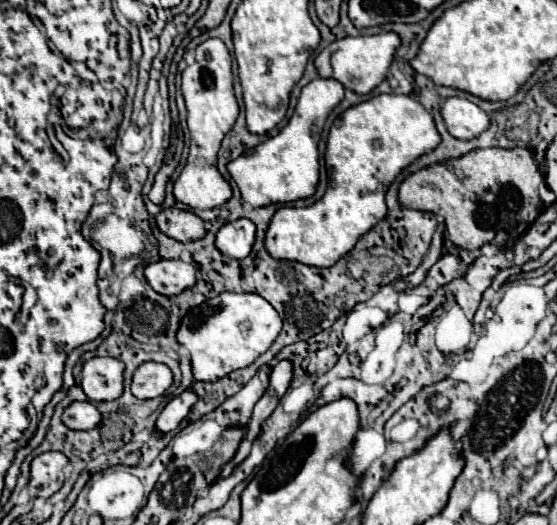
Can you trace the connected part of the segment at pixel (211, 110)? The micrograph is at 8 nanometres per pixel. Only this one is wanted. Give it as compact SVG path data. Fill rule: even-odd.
M212 37L196 47L194 63L182 71L182 95L186 99L187 127L190 129L190 155L174 183L174 197L192 209L214 209L232 197L230 185L216 169L220 141L238 117L230 63L232 59L222 39Z

